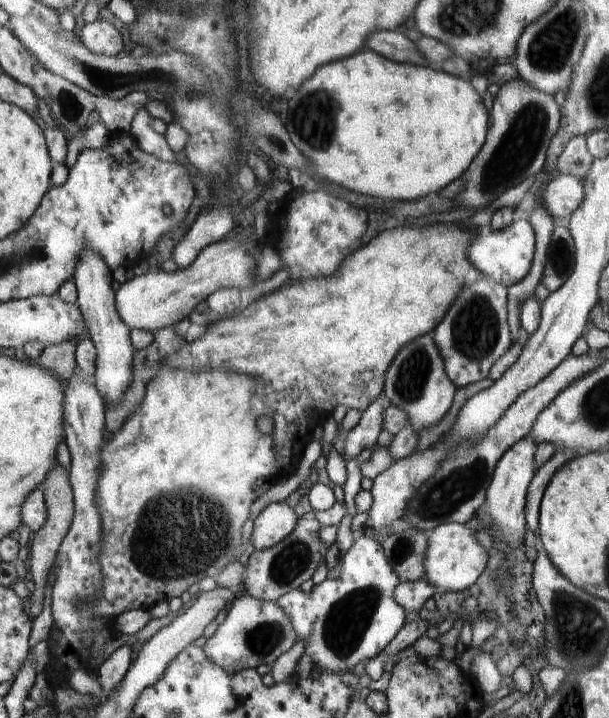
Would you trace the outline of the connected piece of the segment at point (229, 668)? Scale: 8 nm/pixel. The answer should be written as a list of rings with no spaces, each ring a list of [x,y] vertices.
[[[244,595],[231,601],[227,617],[217,626],[216,634],[207,638],[203,650],[216,666],[222,667],[228,674],[237,674],[240,670],[256,669],[260,664],[273,665],[294,646],[295,641],[294,628],[276,602]]]

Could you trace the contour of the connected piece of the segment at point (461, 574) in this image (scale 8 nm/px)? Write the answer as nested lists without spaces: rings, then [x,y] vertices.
[[[456,521],[441,524],[429,532],[426,558],[424,558],[425,580],[440,591],[460,592],[470,588],[486,570],[489,557],[489,550],[482,546],[482,542],[478,542],[474,534],[476,531],[470,530],[466,523]]]

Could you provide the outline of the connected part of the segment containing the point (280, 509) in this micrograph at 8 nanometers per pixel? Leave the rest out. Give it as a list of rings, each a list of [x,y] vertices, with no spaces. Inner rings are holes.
[[[272,502],[258,514],[251,534],[255,550],[266,550],[284,540],[297,523],[294,508],[286,502]]]

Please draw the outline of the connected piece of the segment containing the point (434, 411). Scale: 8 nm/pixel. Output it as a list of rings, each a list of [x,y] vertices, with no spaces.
[[[428,334],[415,338],[398,351],[397,356],[386,372],[383,395],[386,399],[386,405],[402,408],[408,418],[408,424],[416,430],[416,433],[420,433],[424,428],[430,428],[430,426],[440,422],[440,419],[450,410],[456,391],[457,388],[452,384],[444,370],[444,362],[436,344],[434,344],[434,338],[432,338],[431,334]]]

